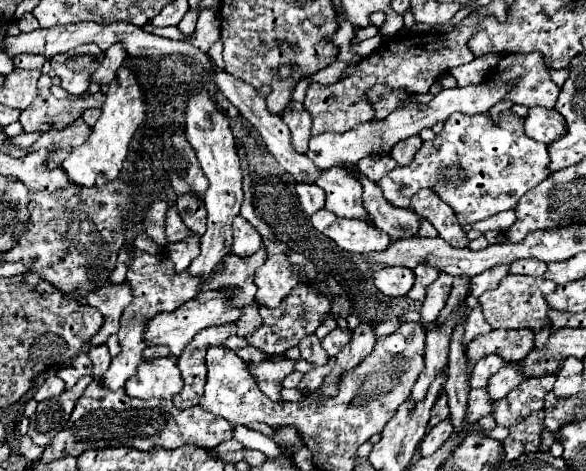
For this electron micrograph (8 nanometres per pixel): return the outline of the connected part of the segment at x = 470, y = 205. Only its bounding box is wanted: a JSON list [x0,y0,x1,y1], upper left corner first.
[377,110,549,226]

